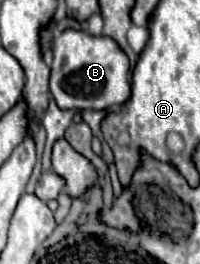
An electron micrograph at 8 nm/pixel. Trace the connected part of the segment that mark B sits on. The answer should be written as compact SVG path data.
M66 29L52 41L50 93L60 109L110 109L130 97L130 63L110 37L92 37L84 31Z

